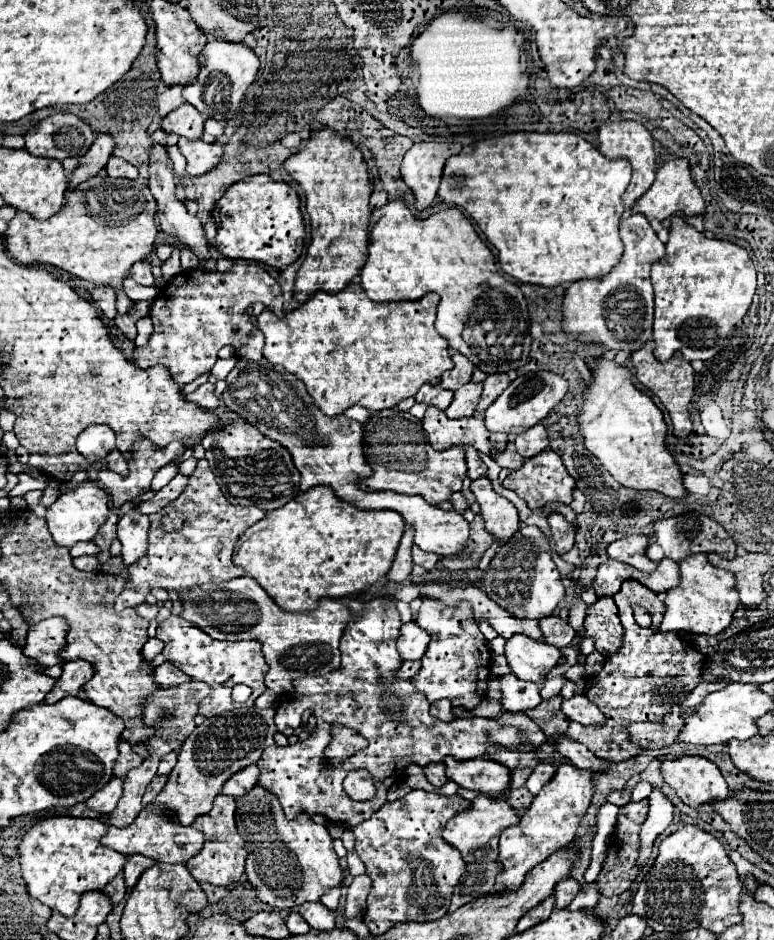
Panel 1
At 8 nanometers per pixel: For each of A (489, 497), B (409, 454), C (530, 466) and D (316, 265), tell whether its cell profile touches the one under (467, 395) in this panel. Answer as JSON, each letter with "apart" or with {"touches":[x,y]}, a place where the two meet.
{"A":"apart","B":"apart","C":"apart","D":"apart"}

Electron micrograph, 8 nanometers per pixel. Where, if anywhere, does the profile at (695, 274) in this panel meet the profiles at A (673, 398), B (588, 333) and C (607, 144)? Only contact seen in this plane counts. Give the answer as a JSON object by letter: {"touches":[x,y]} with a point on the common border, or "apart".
{"A":{"touches":[672,355]},"B":{"touches":[652,291]},"C":"apart"}

